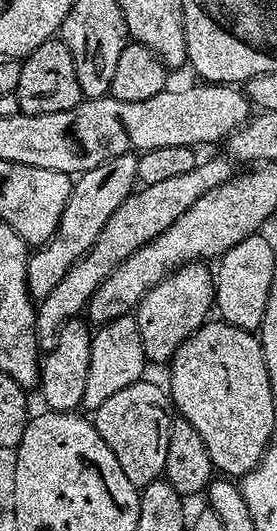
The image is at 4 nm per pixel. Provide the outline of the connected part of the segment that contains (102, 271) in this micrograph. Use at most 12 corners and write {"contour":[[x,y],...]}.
{"contour":[[220,154],[144,184],[38,301],[40,349],[129,254],[231,179]]}

